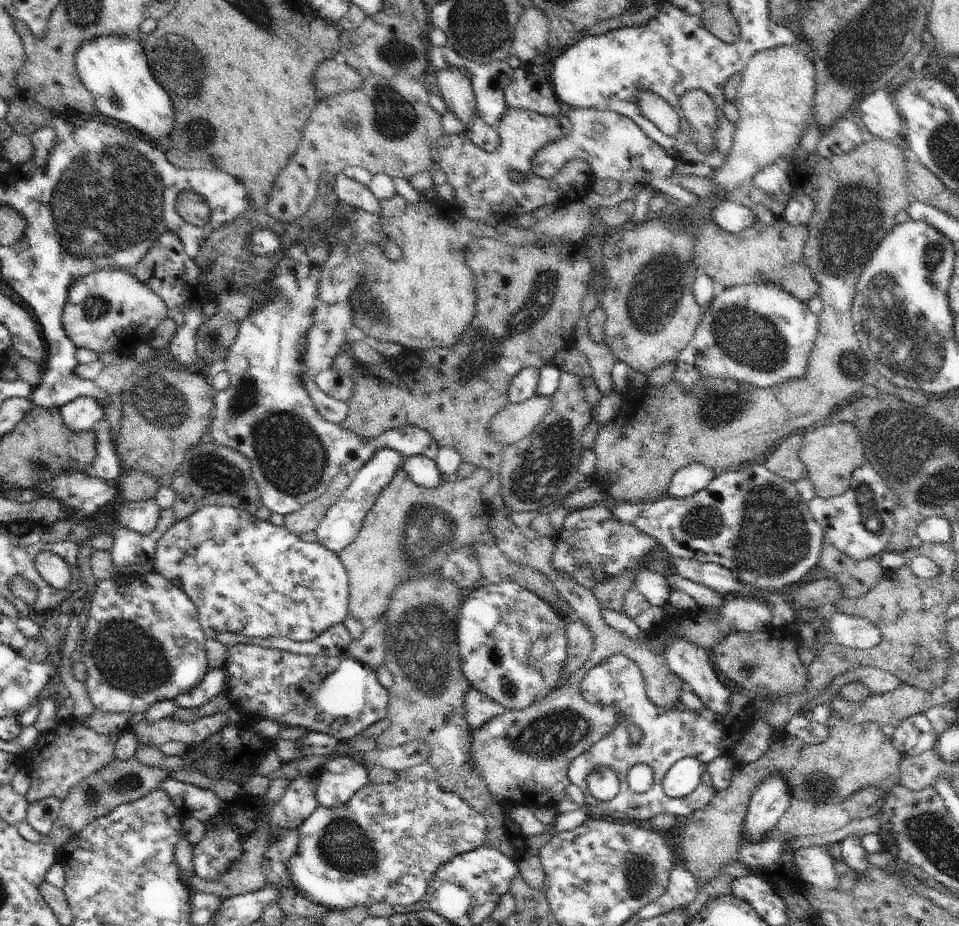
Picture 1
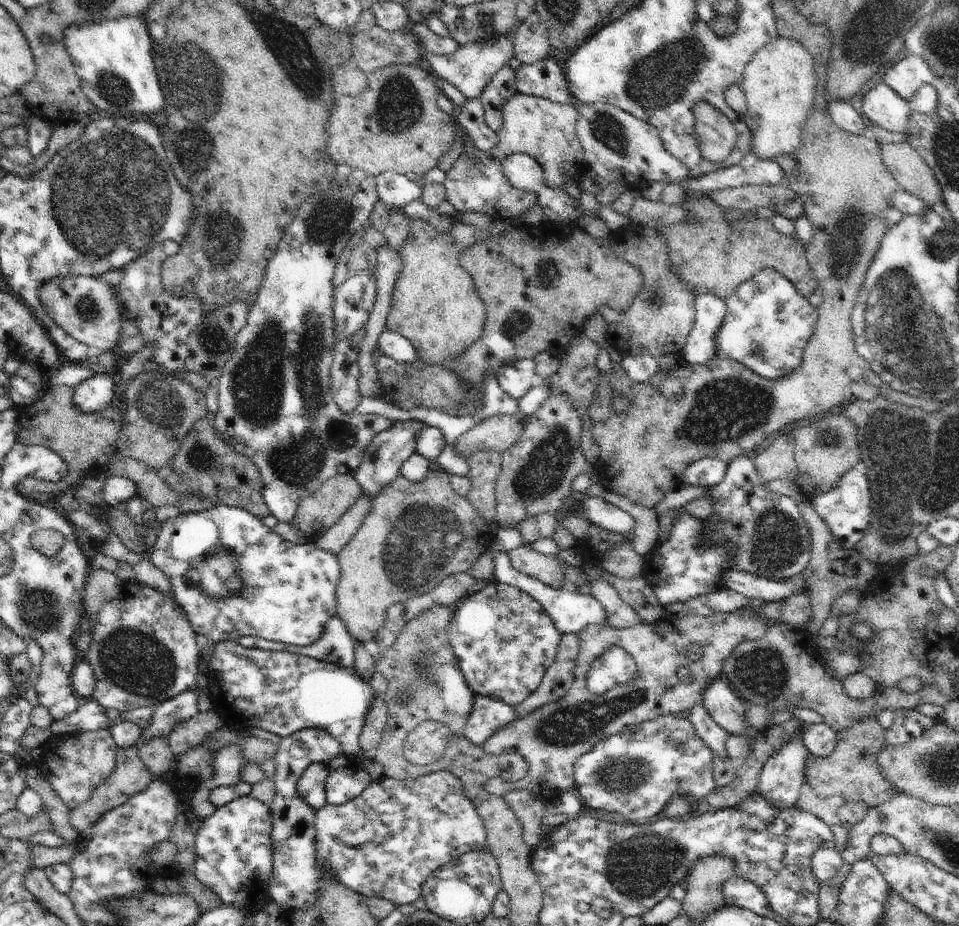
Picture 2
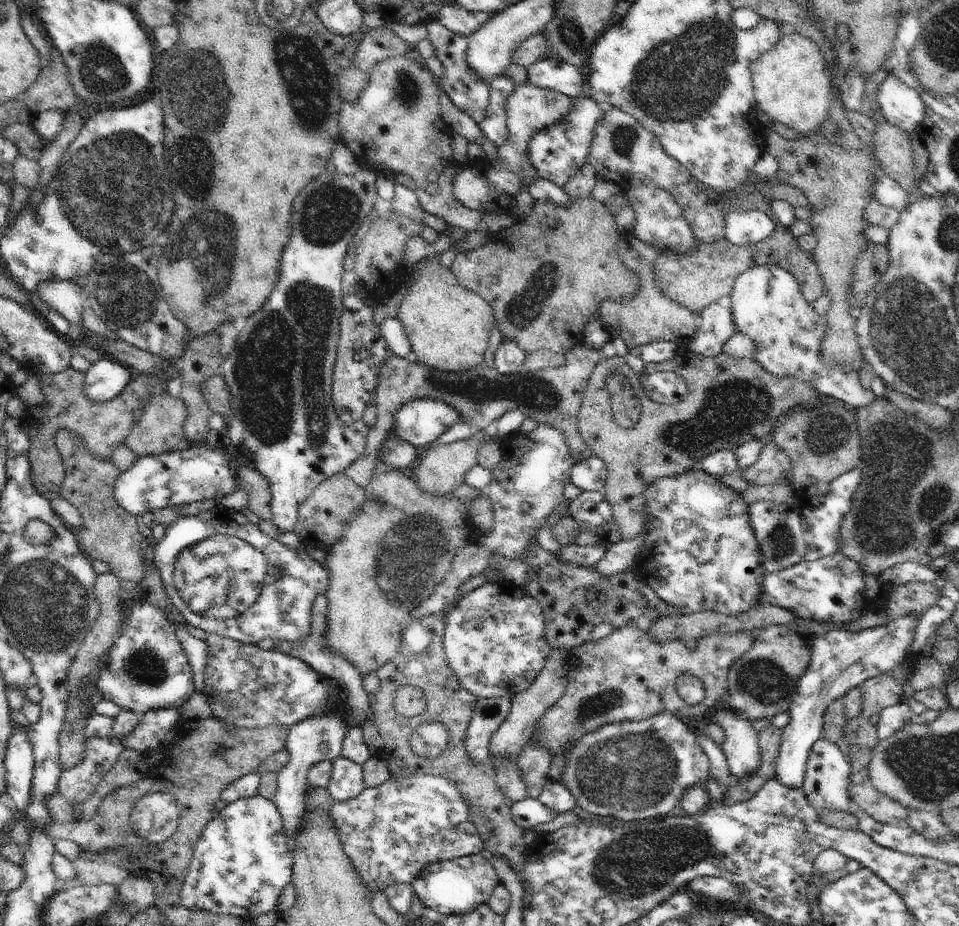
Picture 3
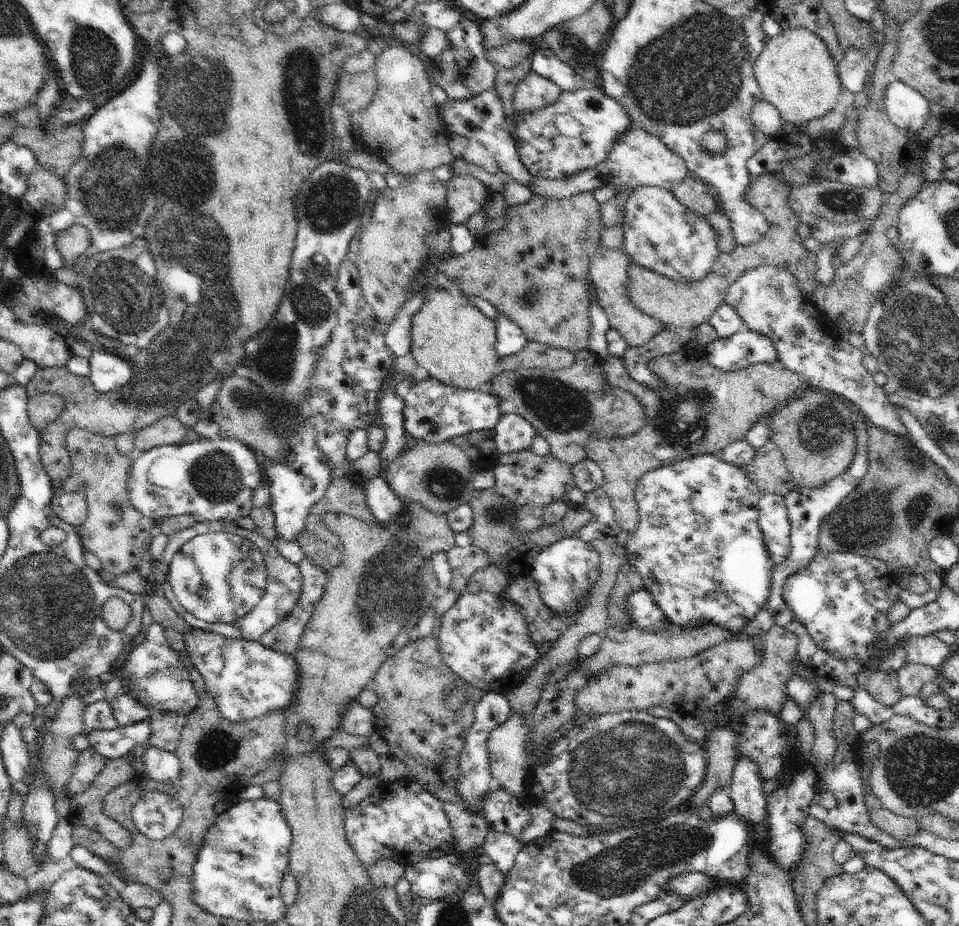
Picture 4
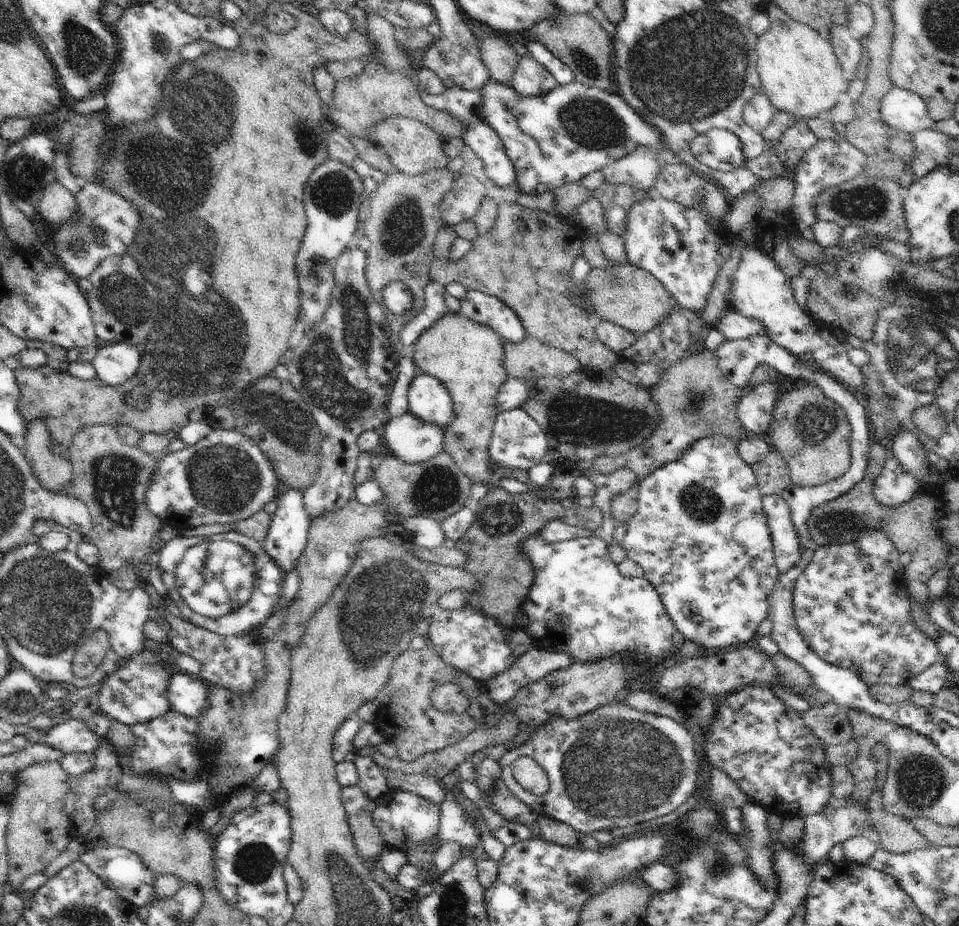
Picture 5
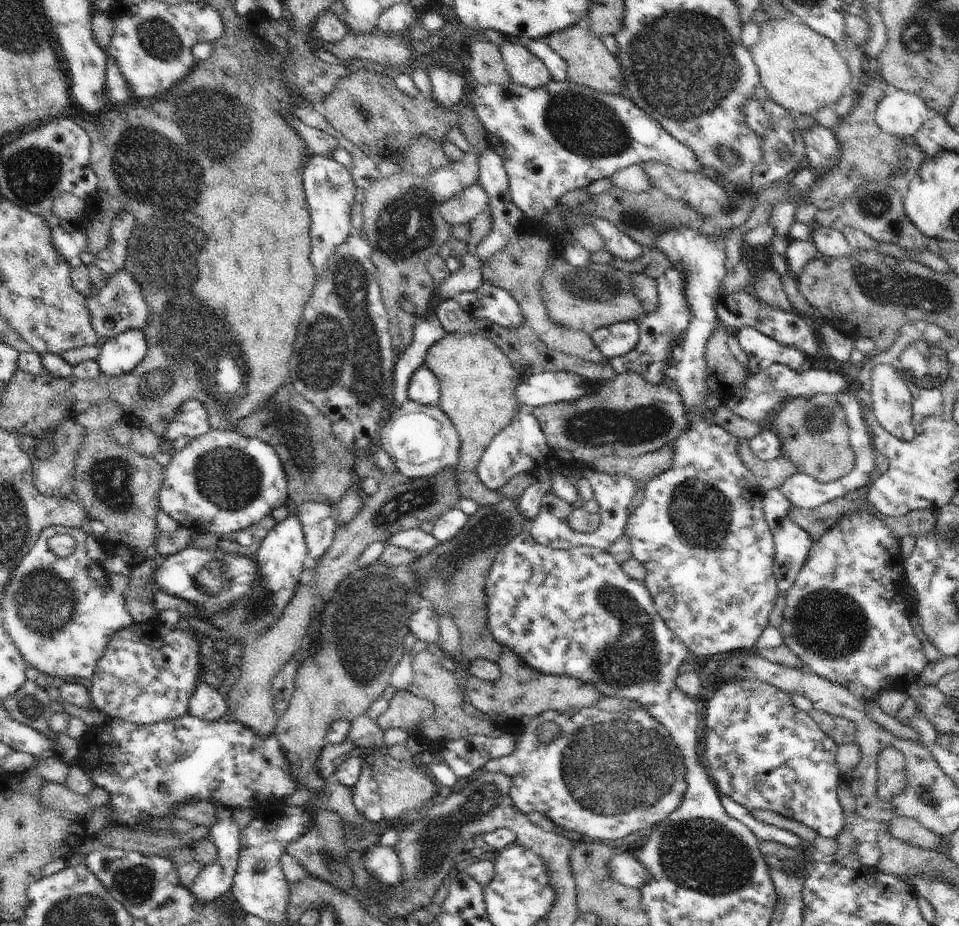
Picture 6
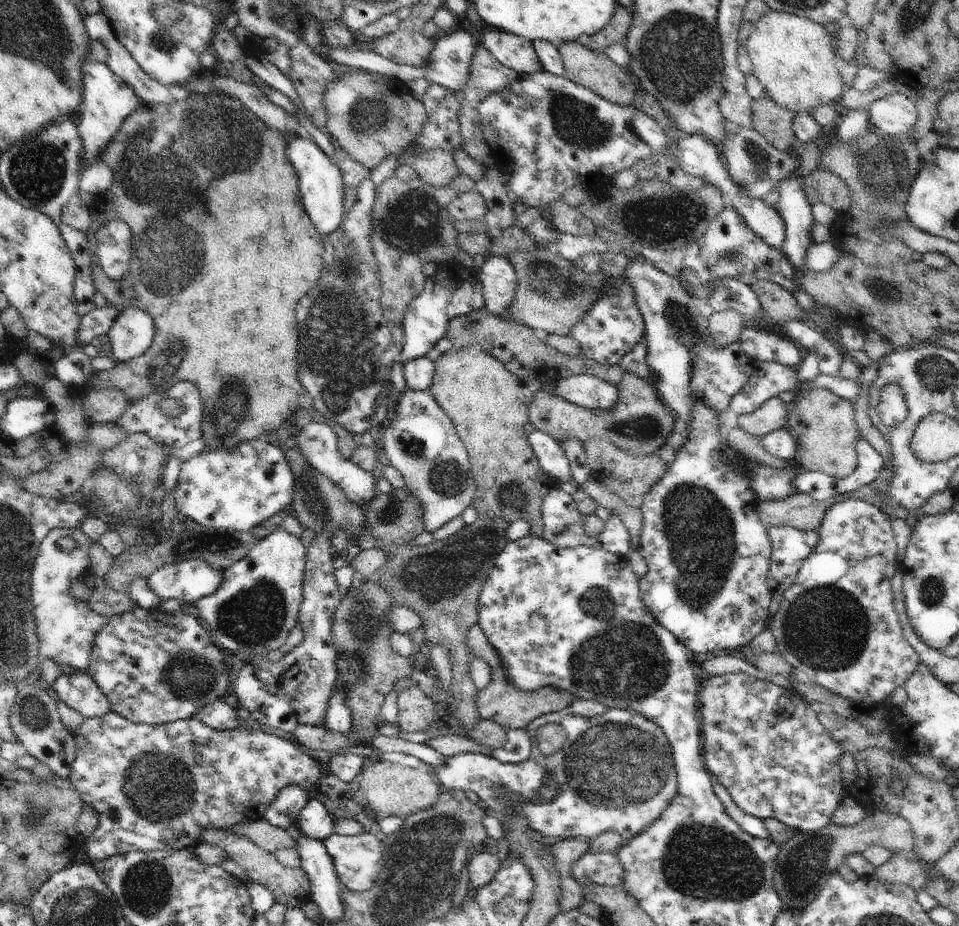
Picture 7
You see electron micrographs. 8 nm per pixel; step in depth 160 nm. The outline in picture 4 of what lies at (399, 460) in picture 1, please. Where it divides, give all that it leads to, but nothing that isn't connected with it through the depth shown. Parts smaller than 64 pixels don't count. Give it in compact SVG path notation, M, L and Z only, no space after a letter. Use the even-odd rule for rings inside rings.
M434 377L412 385L403 399L405 431L412 443L441 443L465 434L493 430L502 416L499 407L501 398L495 394L486 390L464 391L445 385Z

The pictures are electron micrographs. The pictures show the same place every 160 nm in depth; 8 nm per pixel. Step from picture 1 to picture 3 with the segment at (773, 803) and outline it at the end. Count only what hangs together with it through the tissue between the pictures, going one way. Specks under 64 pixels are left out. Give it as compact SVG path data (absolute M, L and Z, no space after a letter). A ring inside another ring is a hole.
M910 613L871 629L832 629L816 636L807 669L790 696L787 713L791 717L789 724L783 728L781 747L774 766L776 780L789 787L801 788L807 758L814 743L821 737L823 714L828 705L861 682L879 674L890 674L900 667L906 653L911 652L920 621L918 613Z

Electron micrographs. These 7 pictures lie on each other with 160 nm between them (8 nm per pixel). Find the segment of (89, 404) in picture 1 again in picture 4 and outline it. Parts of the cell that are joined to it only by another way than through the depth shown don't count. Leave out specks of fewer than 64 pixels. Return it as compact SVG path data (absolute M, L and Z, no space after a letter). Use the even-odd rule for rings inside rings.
M104 348L94 349L89 365L88 378L99 393L120 390L132 378L133 365L130 359L123 359Z

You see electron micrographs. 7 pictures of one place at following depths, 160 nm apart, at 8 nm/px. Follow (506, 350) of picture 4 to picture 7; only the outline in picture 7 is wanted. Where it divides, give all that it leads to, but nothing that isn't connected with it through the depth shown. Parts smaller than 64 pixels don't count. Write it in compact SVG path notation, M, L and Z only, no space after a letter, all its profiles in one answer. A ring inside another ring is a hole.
M488 255L479 269L483 284L485 312L502 316L503 310L514 305L517 294L517 272L509 257Z

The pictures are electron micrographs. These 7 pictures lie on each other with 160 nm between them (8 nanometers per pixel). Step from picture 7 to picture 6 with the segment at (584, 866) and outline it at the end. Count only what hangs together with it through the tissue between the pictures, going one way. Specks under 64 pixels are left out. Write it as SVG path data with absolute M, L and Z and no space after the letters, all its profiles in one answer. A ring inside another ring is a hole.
M630 851L612 855L607 862L607 873L617 883L637 889L651 877L648 869L642 866Z

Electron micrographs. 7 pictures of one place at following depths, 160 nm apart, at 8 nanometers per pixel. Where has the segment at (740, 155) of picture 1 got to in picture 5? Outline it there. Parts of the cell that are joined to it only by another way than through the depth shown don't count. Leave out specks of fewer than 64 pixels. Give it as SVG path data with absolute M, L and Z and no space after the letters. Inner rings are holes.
M766 3L764 12L768 15L770 26L764 34L757 37L755 50L758 55L757 69L762 81L762 92L768 95L778 111L789 112L805 120L827 115L839 102L840 93L848 78L837 59L832 43L807 24L792 20L774 3Z

